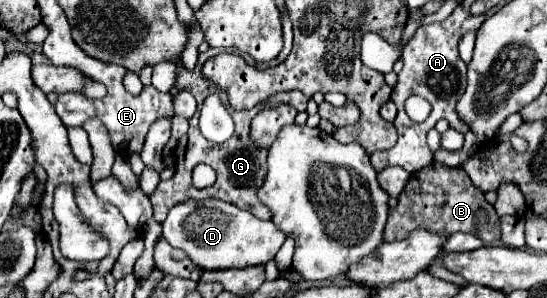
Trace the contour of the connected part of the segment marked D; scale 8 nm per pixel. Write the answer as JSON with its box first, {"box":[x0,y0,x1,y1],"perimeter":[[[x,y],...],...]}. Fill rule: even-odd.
{"box":[162,198,286,270],"perimeter":[[[210,198],[210,200],[188,200],[174,206],[162,224],[164,238],[184,250],[204,270],[226,270],[226,268],[248,268],[266,264],[276,256],[286,240],[286,234],[274,224],[250,216],[250,212],[236,208],[234,204]]]}

